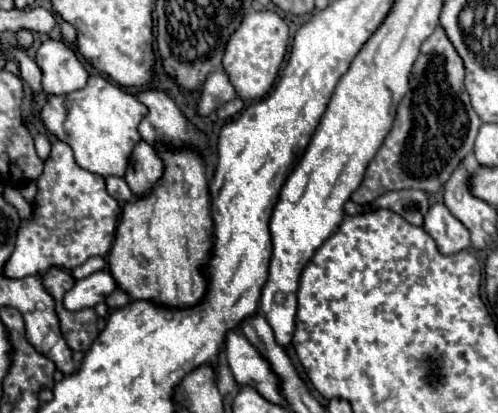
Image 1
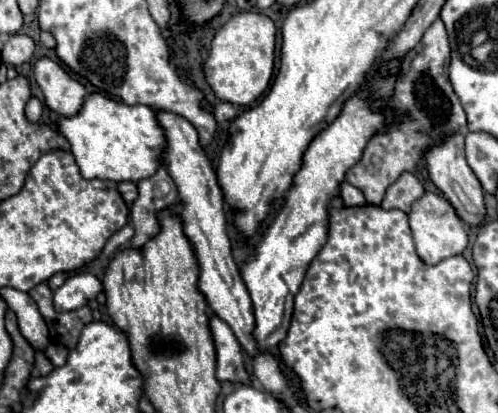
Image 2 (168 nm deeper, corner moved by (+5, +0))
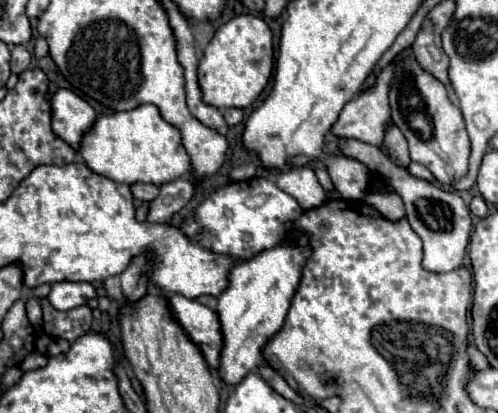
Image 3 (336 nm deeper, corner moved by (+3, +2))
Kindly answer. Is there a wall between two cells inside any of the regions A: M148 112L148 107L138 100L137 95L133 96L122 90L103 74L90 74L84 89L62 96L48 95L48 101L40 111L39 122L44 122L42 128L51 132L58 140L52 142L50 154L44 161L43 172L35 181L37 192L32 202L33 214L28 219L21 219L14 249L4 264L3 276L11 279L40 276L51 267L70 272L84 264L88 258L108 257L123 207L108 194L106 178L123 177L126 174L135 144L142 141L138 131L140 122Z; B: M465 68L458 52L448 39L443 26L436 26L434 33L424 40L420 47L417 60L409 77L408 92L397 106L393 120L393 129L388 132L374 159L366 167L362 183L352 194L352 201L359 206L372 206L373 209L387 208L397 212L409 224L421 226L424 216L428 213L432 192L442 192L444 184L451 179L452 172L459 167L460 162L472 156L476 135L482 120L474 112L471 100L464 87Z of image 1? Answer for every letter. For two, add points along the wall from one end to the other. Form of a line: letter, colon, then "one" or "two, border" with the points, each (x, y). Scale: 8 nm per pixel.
A: two, border (58, 140), (61, 139), (71, 148), (75, 161), (81, 167), (99, 173), (105, 179)
B: two, border (430, 194), (414, 187), (388, 190), (383, 192), (372, 205)

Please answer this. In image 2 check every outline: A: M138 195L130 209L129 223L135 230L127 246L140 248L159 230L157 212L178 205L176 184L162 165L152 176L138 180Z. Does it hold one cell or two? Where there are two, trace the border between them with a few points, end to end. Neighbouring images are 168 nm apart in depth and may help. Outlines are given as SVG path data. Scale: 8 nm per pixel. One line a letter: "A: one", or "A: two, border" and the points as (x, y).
A: one

